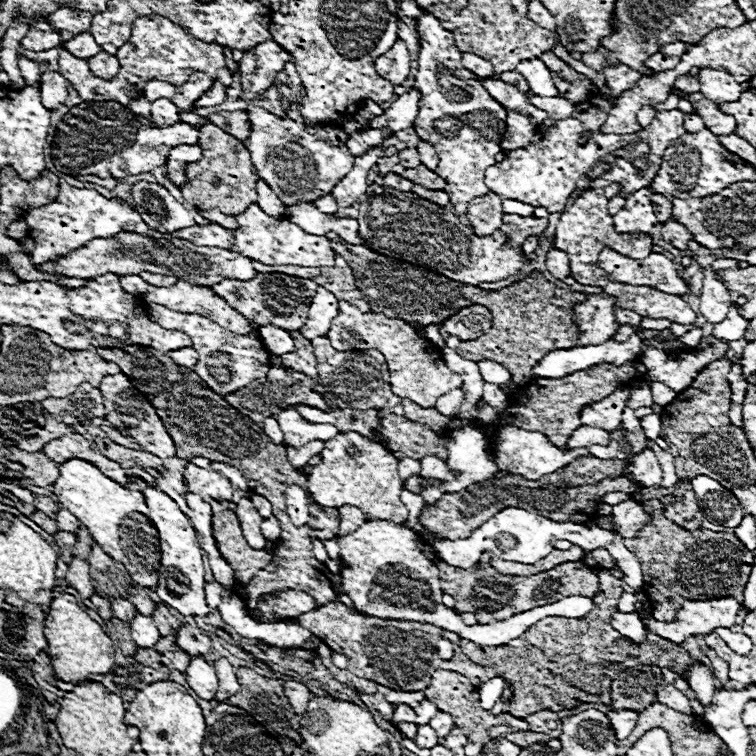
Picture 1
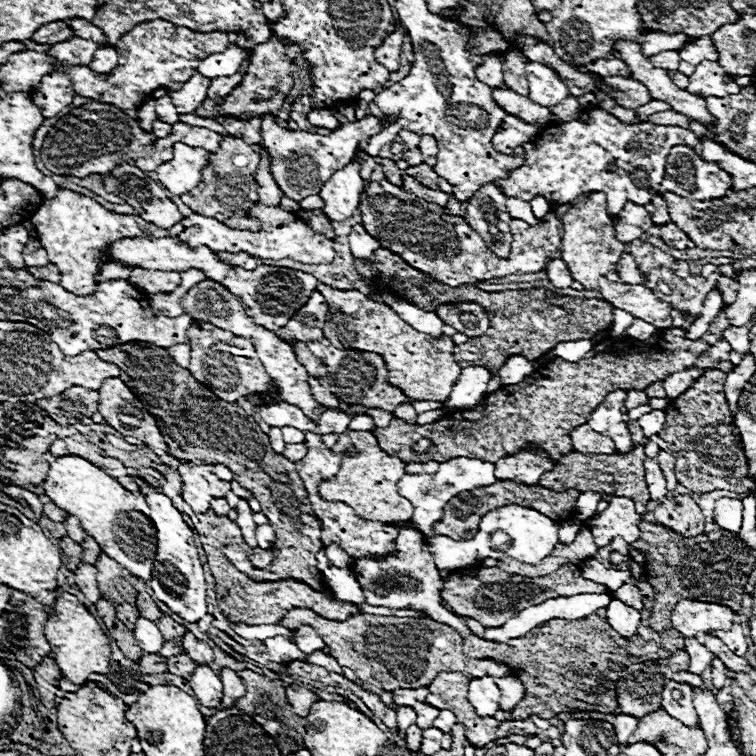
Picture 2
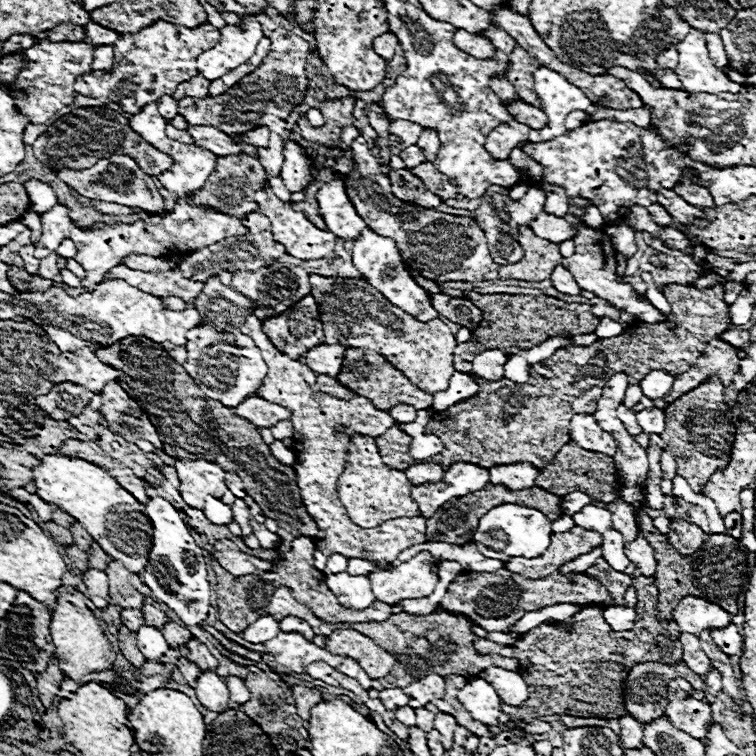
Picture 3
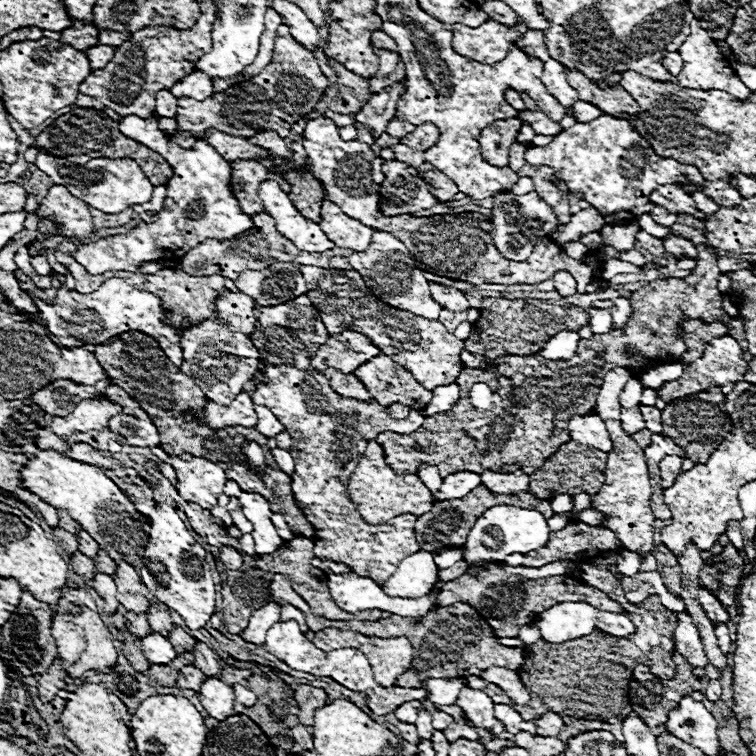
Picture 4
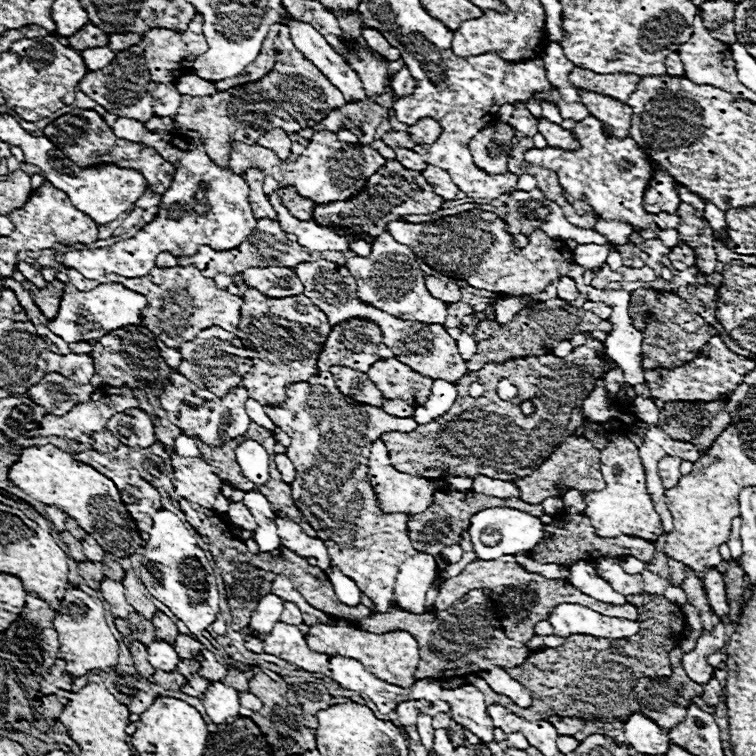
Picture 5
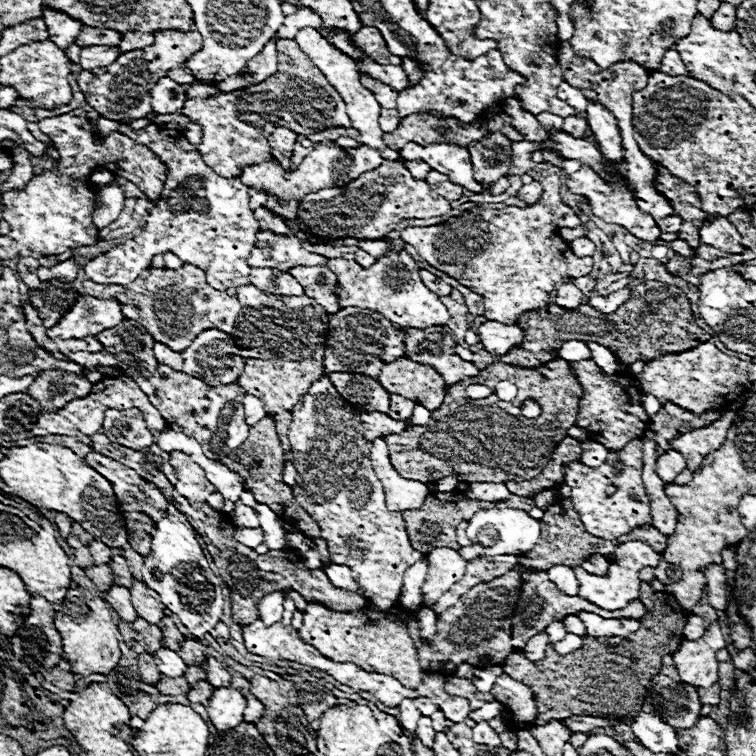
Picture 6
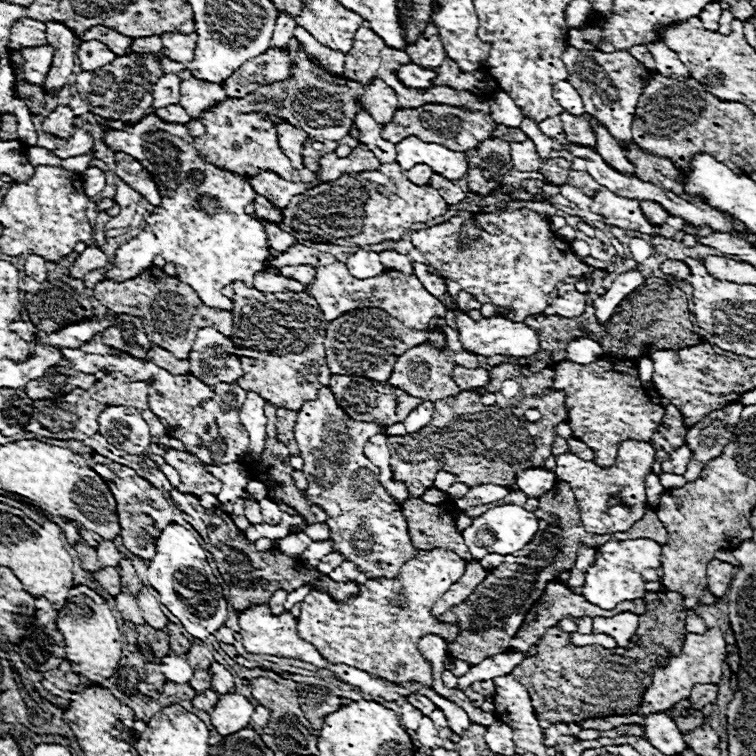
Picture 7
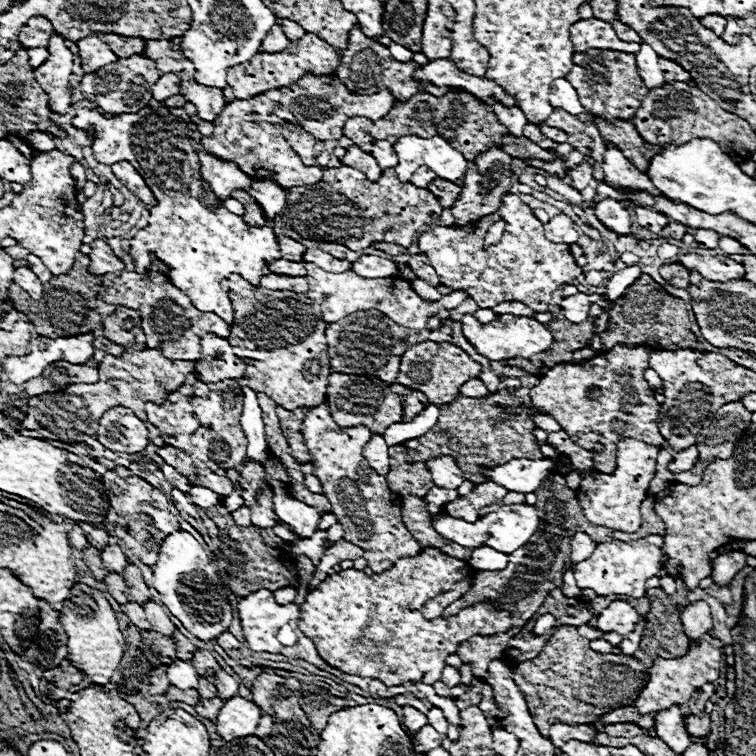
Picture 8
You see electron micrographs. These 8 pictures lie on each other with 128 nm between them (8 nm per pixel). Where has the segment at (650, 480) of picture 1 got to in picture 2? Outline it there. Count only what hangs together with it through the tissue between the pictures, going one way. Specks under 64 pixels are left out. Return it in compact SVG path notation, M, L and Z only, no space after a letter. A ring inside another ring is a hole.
M648 442L646 444L646 460L644 460L644 466L646 466L646 484L648 484L648 490L652 494L654 500L664 500L666 498L666 480L664 480L664 474L658 466L658 446L654 442Z

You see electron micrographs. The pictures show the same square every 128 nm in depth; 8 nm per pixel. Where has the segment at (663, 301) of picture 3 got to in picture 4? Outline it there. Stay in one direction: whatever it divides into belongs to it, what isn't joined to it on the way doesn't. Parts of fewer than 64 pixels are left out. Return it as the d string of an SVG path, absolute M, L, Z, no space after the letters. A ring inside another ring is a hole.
M610 259L602 265L601 278L610 280L613 276L620 273L637 273L641 270L640 267L634 266L629 262L624 262L618 259Z

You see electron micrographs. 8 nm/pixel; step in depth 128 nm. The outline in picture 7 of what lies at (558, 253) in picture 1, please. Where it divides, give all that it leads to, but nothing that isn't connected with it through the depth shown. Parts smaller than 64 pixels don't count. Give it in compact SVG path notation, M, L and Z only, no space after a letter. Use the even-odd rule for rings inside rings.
M570 290L570 292L566 292L564 296L554 298L552 304L548 305L548 308L541 314L546 316L556 314L566 316L566 318L572 318L572 316L580 316L586 306L588 306L586 294L580 294L578 290Z

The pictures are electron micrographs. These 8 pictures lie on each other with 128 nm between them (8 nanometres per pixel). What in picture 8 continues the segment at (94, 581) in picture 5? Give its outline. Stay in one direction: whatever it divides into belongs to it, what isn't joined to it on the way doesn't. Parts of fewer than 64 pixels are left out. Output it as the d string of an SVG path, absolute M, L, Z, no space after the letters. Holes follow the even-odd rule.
M110 572L110 574L104 578L104 584L106 584L108 592L116 598L116 602L118 602L118 604L126 604L126 602L130 600L128 588L126 588L126 584L124 584L124 580L122 580L122 576L120 576L120 574Z

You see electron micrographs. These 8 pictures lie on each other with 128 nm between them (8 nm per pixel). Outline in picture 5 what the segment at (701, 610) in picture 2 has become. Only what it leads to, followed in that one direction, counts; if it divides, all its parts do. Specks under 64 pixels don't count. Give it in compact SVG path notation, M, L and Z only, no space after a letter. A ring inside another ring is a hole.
M710 568L704 576L704 590L708 596L708 602L712 606L712 612L716 616L726 616L728 614L728 602L726 602L726 590L724 590L724 582L722 582L722 574L714 568Z

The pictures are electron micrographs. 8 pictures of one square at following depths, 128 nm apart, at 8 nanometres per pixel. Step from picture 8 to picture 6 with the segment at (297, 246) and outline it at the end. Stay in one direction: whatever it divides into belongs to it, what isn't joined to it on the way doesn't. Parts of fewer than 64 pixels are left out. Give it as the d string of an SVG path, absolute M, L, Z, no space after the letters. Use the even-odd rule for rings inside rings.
M264 206L254 208L254 218L258 218L262 230L276 230L276 234L292 234L292 232L288 230L284 218L276 216L274 212L270 212L270 210L264 208Z

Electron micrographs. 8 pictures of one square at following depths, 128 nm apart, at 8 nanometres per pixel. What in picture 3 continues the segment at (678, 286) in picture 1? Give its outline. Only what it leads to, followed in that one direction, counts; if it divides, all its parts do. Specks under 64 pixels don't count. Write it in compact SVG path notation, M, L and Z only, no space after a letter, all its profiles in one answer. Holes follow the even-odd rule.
M625 224L606 226L606 234L612 240L616 252L628 259L636 252L635 232Z

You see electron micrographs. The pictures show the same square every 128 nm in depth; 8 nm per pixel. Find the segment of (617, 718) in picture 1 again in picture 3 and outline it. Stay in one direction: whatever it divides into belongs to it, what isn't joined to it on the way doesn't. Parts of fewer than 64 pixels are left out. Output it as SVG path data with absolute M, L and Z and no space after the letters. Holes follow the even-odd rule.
M632 716L620 718L620 746L622 748L642 746L642 724Z

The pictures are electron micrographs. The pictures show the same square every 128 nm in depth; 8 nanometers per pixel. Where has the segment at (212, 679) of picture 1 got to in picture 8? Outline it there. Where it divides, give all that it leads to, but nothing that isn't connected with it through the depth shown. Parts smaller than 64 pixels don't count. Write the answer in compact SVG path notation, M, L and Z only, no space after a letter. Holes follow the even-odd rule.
M232 696L224 700L224 706L216 716L216 728L224 740L232 740L240 738L240 734L254 734L258 718L260 708L254 702L244 700L240 696Z

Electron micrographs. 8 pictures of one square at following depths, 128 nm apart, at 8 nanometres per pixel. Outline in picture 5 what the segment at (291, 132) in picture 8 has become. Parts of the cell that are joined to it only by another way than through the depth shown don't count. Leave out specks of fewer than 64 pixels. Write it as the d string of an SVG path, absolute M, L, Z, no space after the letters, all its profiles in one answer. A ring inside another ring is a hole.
M274 128L274 130L266 132L264 136L260 136L258 138L258 144L272 148L272 152L276 152L278 158L288 158L290 146L292 146L288 134L284 130L280 130L280 128Z

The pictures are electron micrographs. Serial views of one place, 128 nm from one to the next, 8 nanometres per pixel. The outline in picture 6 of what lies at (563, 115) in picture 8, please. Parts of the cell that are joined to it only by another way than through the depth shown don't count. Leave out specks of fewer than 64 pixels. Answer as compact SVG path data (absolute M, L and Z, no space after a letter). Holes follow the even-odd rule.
M569 116L564 118L562 130L576 136L576 138L584 138L584 130L586 130L586 118L582 116Z

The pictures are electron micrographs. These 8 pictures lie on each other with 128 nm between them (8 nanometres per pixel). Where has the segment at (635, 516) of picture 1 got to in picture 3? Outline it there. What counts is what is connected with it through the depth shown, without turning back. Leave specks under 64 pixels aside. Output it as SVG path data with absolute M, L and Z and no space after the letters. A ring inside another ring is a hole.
M614 498L612 502L606 504L606 508L612 512L612 528L618 530L626 542L636 540L638 536L638 526L634 520L634 508L630 502L622 498ZM598 546L592 552L578 556L572 562L566 563L564 566L559 568L559 572L567 574L570 572L574 573L585 573L587 568L595 564L597 558L602 556L602 546Z

